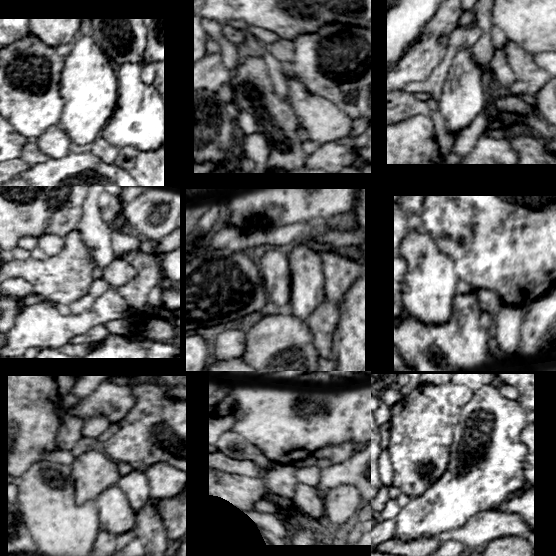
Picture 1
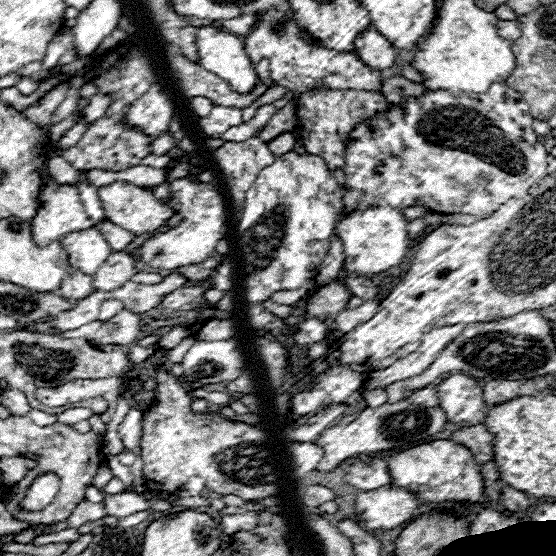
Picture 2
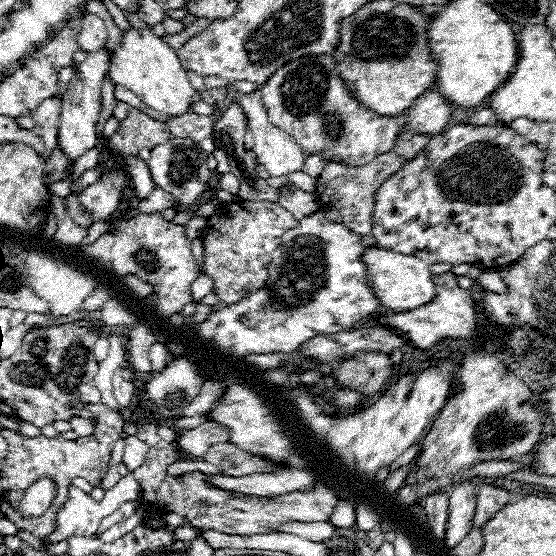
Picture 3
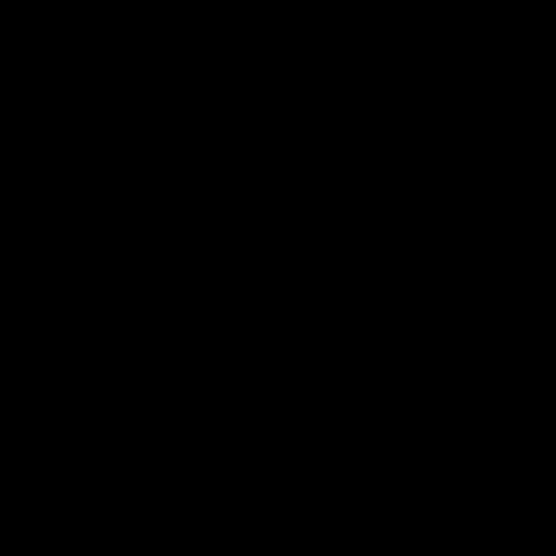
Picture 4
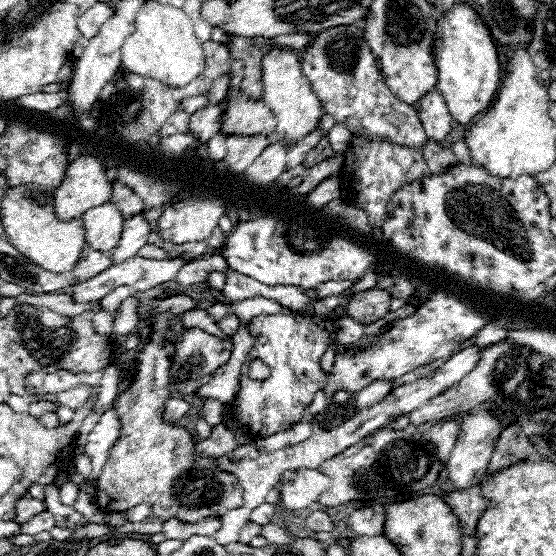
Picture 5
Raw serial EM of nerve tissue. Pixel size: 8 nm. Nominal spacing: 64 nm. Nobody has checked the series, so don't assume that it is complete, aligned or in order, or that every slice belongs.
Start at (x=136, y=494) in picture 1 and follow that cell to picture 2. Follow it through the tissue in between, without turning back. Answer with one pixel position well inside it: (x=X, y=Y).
(x=118, y=269)

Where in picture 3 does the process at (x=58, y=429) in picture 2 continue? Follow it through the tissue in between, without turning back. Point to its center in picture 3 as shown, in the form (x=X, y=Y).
(x=62, y=459)

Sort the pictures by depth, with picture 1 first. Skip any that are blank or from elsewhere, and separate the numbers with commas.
1, 3, 5, 2

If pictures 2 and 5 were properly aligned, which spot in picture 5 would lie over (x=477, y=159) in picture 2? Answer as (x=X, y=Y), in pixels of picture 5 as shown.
(x=493, y=246)

